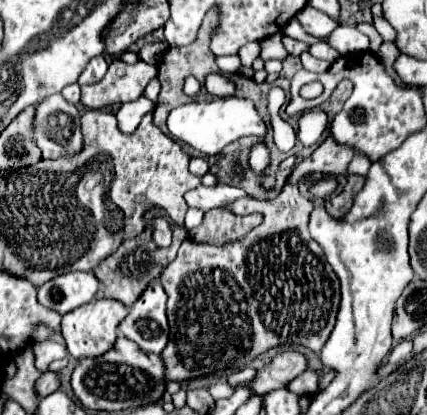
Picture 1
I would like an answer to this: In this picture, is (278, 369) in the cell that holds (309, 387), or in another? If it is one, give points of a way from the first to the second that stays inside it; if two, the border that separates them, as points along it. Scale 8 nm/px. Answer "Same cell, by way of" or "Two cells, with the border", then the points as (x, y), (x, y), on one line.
Two cells, with the border (290, 386), (292, 381), (295, 378), (297, 378), (297, 376), (303, 374), (303, 372), (306, 372), (306, 370)

